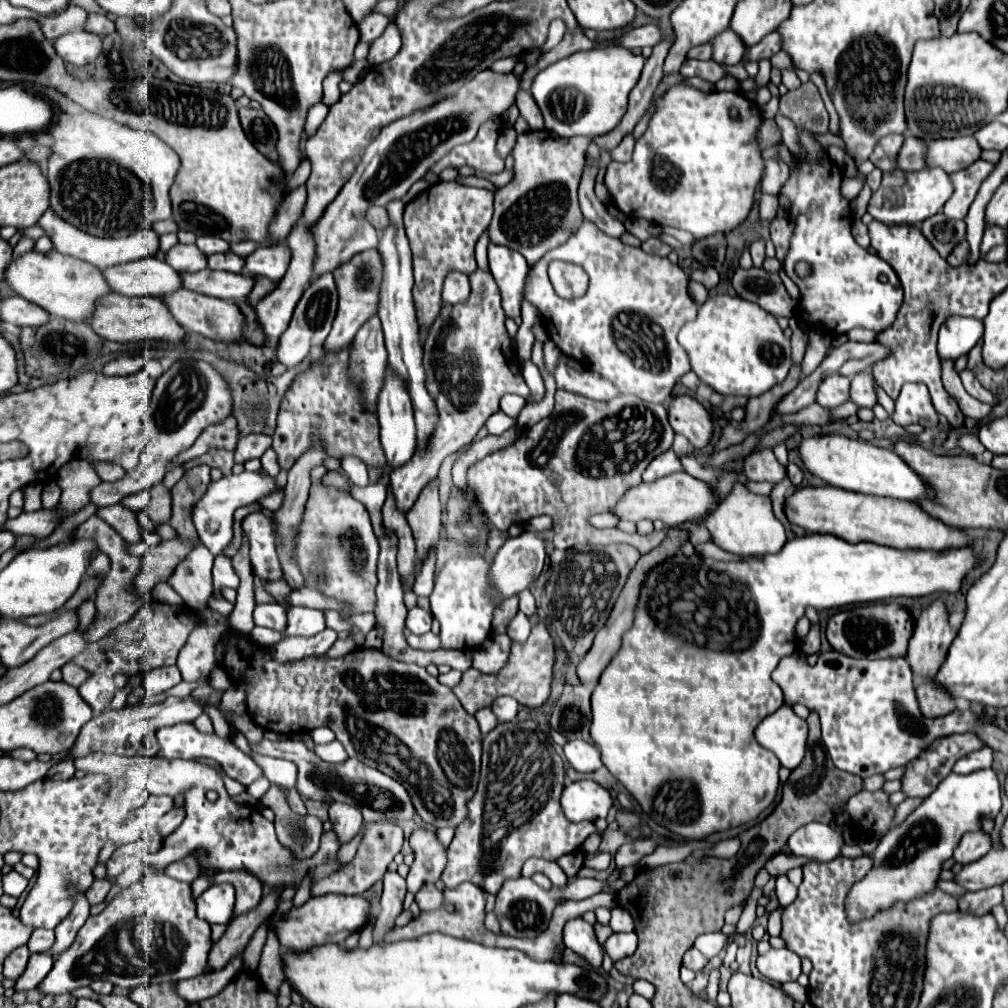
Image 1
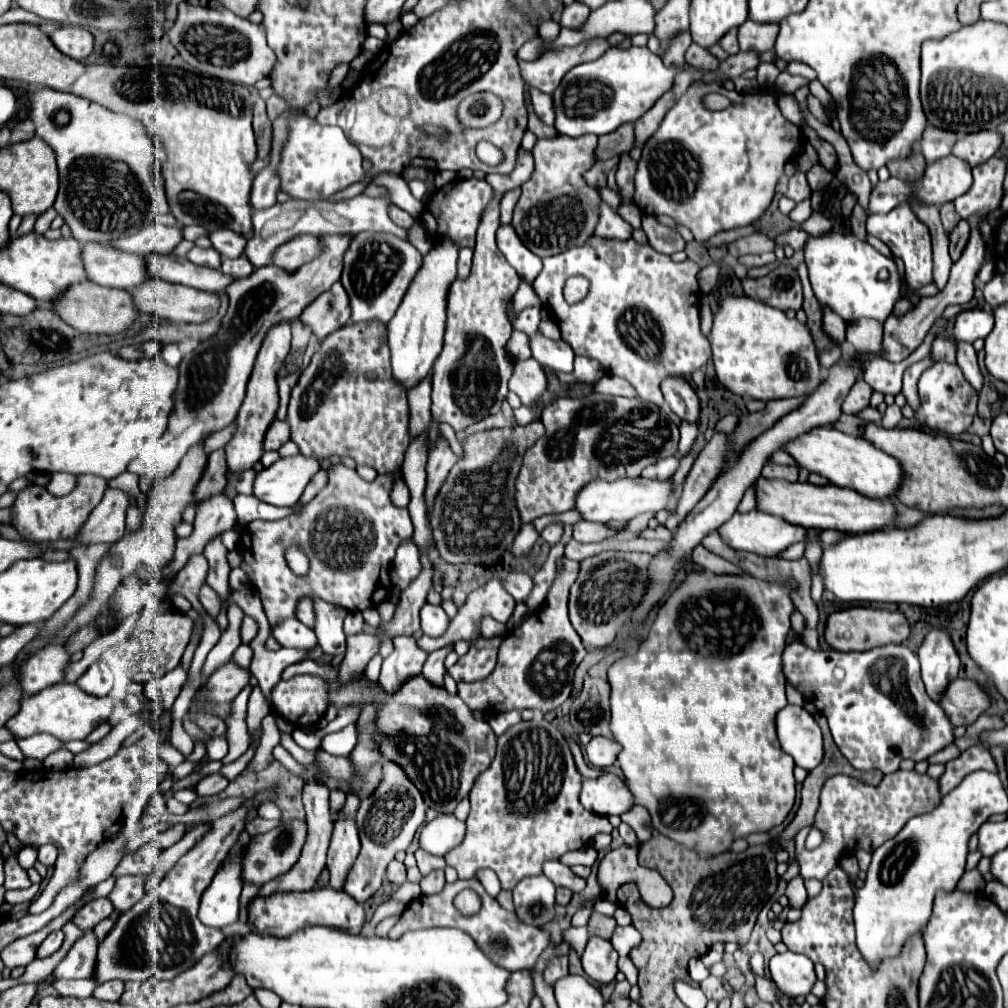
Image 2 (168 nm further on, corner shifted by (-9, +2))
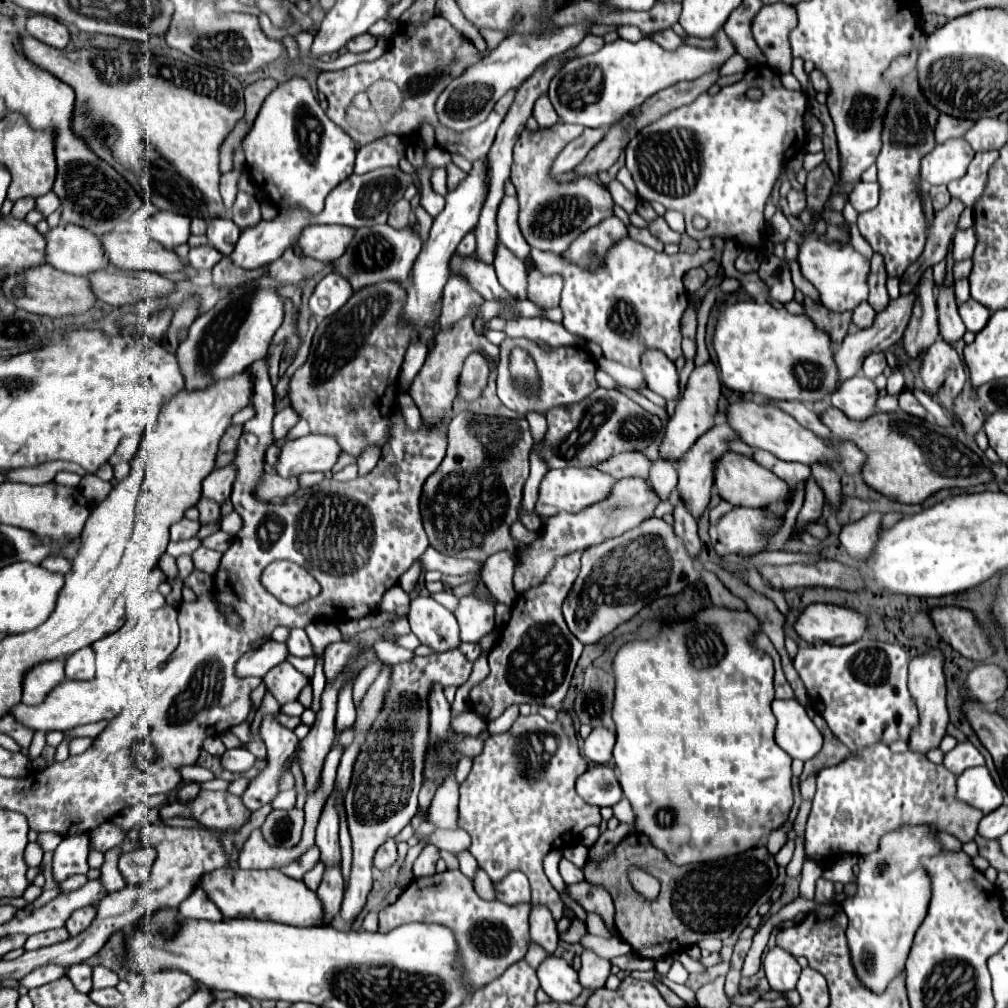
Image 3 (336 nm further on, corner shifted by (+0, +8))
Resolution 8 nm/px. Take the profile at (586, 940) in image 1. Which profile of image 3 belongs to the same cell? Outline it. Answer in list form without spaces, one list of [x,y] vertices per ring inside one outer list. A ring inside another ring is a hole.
[[[584,949],[582,953],[582,969],[580,969],[580,985],[596,991],[602,989],[610,975],[610,961],[598,957],[594,951]]]

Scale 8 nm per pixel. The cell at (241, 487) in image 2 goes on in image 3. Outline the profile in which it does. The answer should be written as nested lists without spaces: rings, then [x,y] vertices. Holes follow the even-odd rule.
[[[268,473],[262,479],[262,483],[256,487],[256,495],[260,499],[272,499],[272,497],[286,497],[298,491],[298,477],[294,479],[280,479],[280,475]]]

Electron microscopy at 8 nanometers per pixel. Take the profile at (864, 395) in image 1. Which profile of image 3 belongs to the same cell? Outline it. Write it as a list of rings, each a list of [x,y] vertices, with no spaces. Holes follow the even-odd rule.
[[[880,353],[880,355],[868,355],[864,359],[862,371],[870,379],[876,379],[880,373],[884,373],[884,369],[886,369],[886,357],[884,357],[884,353]]]

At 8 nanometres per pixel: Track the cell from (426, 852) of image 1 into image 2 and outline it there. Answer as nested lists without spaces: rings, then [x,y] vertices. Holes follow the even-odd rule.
[[[437,815],[421,827],[419,845],[431,855],[445,857],[451,849],[461,845],[465,837],[465,823],[457,821],[455,815]]]

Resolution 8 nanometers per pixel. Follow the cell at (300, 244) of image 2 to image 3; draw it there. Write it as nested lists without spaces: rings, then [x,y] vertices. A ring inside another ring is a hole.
[[[312,225],[306,227],[300,235],[300,247],[304,255],[330,263],[332,259],[338,259],[338,255],[344,253],[344,247],[348,247],[348,239],[356,229],[352,227],[336,227],[336,225]]]

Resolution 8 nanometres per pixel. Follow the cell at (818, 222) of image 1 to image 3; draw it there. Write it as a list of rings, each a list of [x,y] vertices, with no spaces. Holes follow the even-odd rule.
[[[810,237],[800,245],[798,261],[802,267],[802,275],[816,287],[820,295],[820,303],[830,311],[836,311],[836,313],[850,311],[868,297],[866,277],[868,277],[870,263],[852,245],[826,243],[816,237]]]

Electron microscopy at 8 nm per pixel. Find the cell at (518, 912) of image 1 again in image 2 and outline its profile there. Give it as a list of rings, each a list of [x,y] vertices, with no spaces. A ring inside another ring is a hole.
[[[525,877],[513,889],[517,917],[533,927],[543,927],[555,917],[555,885],[545,877]]]

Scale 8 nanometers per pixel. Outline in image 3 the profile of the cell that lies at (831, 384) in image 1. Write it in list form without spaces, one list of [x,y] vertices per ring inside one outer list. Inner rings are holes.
[[[856,375],[840,385],[832,395],[832,405],[846,413],[850,419],[868,419],[876,413],[878,389],[872,379]]]

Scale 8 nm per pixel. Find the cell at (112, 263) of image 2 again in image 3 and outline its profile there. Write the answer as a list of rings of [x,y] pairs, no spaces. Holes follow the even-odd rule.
[[[60,223],[46,233],[46,263],[72,275],[88,275],[108,265],[100,239],[84,227]]]

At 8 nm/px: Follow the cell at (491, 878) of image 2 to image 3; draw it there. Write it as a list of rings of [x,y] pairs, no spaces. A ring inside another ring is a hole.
[[[462,851],[462,853],[458,853],[456,857],[458,857],[458,861],[460,861],[460,871],[472,879],[474,873],[476,873],[476,867],[478,867],[476,859],[472,857],[472,853],[470,853],[470,851]]]

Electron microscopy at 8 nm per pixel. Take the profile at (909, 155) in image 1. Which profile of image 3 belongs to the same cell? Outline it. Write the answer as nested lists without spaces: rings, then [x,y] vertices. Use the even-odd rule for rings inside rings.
[[[940,115],[936,125],[936,143],[944,143],[952,137],[962,137],[972,125],[974,121],[968,119],[952,119],[952,115]]]

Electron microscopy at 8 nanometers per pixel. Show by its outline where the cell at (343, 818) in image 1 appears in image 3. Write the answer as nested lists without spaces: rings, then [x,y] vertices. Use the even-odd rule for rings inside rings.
[[[332,867],[324,873],[324,879],[322,879],[316,895],[322,901],[324,919],[328,919],[326,925],[330,925],[340,911],[340,903],[342,903],[342,895],[344,895],[344,883],[342,883],[342,875],[340,875],[340,867]]]

